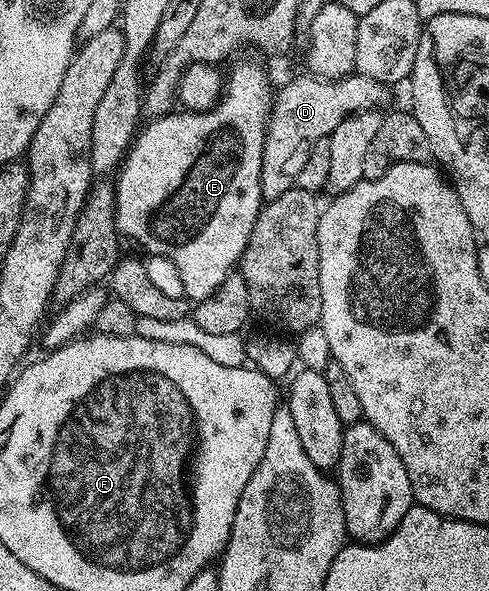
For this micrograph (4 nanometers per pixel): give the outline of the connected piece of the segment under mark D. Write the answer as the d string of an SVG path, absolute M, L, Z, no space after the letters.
M358 72L334 80L306 77L285 83L273 94L261 152L261 192L267 200L281 196L281 192L289 192L295 186L305 160L309 160L311 147L330 138L333 128L337 128L341 120L375 107L383 108L391 98L392 87L388 83L369 80L369 76Z

